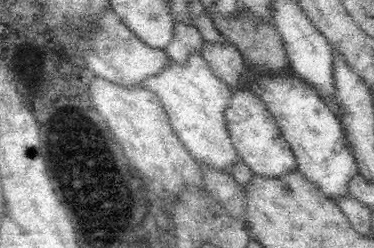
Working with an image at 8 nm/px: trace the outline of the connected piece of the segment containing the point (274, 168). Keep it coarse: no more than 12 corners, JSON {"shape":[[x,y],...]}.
{"shape":[[249,89],[227,101],[243,163],[261,177],[299,169],[281,125]]}

